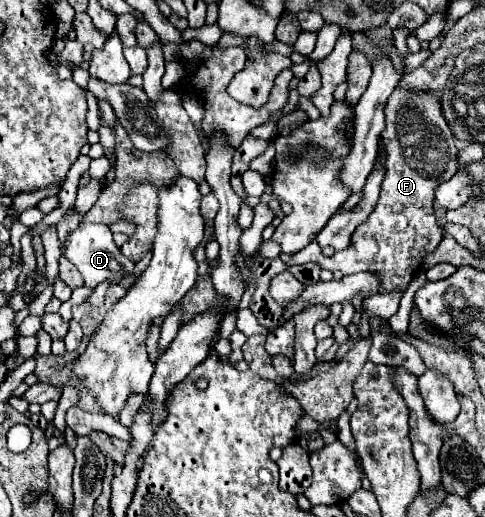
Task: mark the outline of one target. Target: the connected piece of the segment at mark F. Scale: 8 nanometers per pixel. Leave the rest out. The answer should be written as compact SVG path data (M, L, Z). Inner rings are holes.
M396 87L396 91L388 97L386 103L386 127L382 131L382 143L388 151L388 161L386 161L386 177L382 183L380 199L374 211L370 213L368 221L356 227L352 235L352 245L340 253L334 253L332 257L318 257L318 265L328 271L340 271L342 275L354 275L360 271L374 271L380 275L380 291L378 293L388 293L388 291L406 291L410 285L412 277L418 273L422 257L432 253L438 243L442 241L442 227L438 225L438 219L434 215L434 191L440 183L448 181L456 171L458 171L458 149L456 149L456 139L448 127L448 123L442 117L440 101L436 93L432 91L412 91L410 87Z

